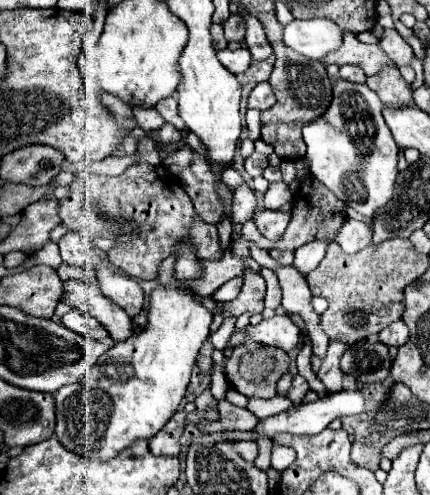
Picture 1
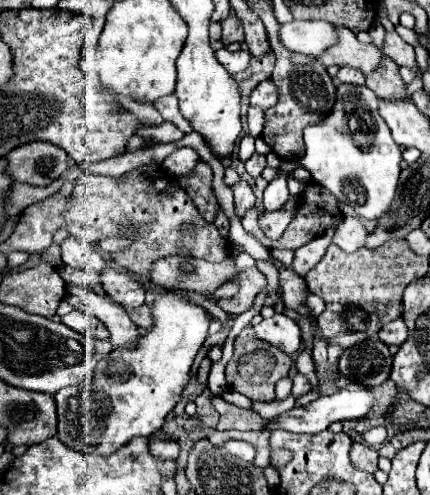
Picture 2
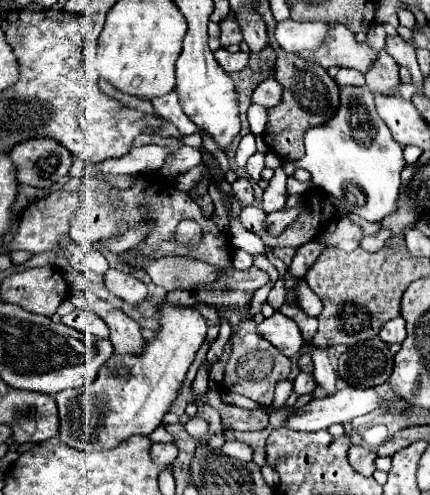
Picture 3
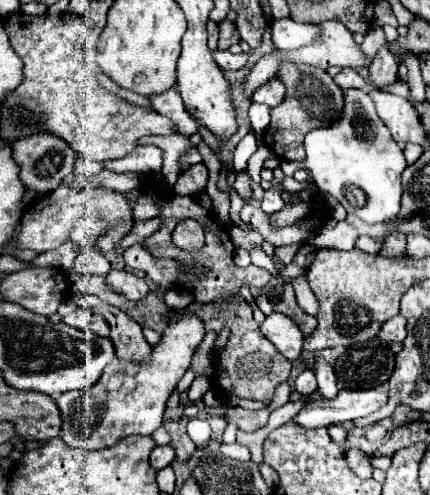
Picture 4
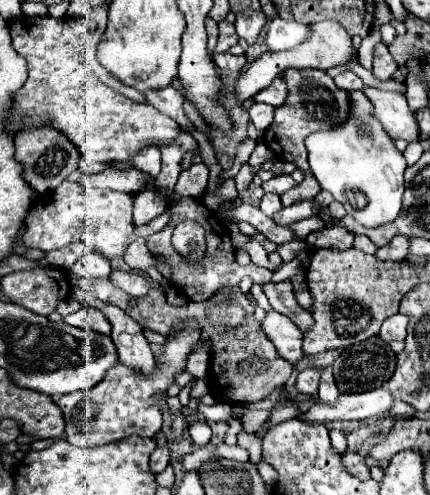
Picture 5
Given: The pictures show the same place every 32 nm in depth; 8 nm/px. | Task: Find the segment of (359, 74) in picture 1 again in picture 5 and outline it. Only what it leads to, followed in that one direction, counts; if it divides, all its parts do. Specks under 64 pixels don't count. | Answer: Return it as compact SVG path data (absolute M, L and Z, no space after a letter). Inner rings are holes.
M346 70L346 72L338 74L338 76L334 76L334 82L336 82L338 88L342 88L342 90L346 90L346 92L362 90L362 88L364 88L364 82L362 82L354 72L350 72L350 70Z

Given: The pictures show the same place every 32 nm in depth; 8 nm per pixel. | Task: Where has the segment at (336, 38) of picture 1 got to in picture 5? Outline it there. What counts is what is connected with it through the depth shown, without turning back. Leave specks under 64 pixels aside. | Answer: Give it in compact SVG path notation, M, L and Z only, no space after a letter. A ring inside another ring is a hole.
M274 18L268 28L266 42L268 42L270 50L290 50L290 48L302 44L304 40L308 40L308 34L310 34L310 26L298 24L294 20Z

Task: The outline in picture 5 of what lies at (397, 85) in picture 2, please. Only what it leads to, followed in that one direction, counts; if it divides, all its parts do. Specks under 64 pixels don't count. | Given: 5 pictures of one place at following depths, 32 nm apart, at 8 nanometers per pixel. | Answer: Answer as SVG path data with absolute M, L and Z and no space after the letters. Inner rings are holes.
M378 44L376 52L374 52L372 74L374 74L378 80L390 80L396 70L398 70L398 64L394 62L392 54L388 52L388 48L386 48L384 44Z

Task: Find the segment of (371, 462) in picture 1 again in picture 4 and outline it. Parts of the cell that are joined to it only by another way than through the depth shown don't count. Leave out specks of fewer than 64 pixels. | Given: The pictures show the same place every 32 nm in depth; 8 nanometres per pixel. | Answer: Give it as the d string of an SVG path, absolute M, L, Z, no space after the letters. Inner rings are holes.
M350 448L346 460L348 460L348 466L352 468L352 472L356 472L358 476L364 476L364 478L370 478L372 476L372 470L374 468L370 464L370 460L372 460L370 454L366 454L366 452L358 450L358 448Z

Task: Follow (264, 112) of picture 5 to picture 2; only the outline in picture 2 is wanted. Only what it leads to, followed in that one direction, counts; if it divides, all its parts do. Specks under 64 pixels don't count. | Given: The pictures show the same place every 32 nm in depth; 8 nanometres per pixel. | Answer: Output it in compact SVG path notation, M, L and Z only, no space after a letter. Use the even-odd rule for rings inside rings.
M250 106L248 108L248 128L250 128L250 136L252 138L258 138L260 136L260 128L264 126L262 124L262 118L260 118L260 114L262 114L264 110L262 108L256 108L256 106Z

